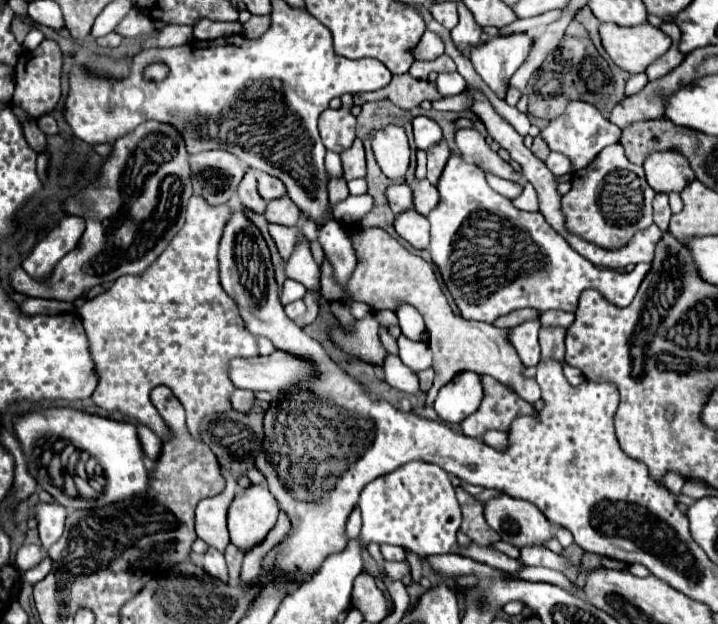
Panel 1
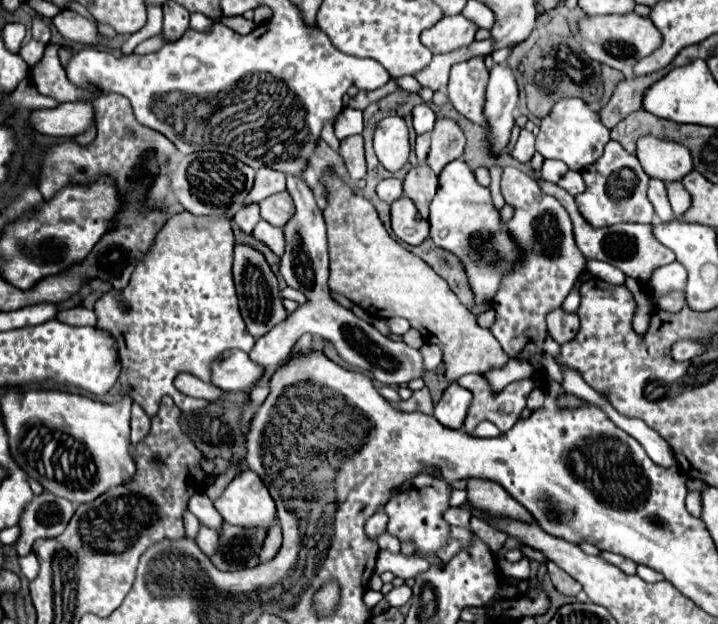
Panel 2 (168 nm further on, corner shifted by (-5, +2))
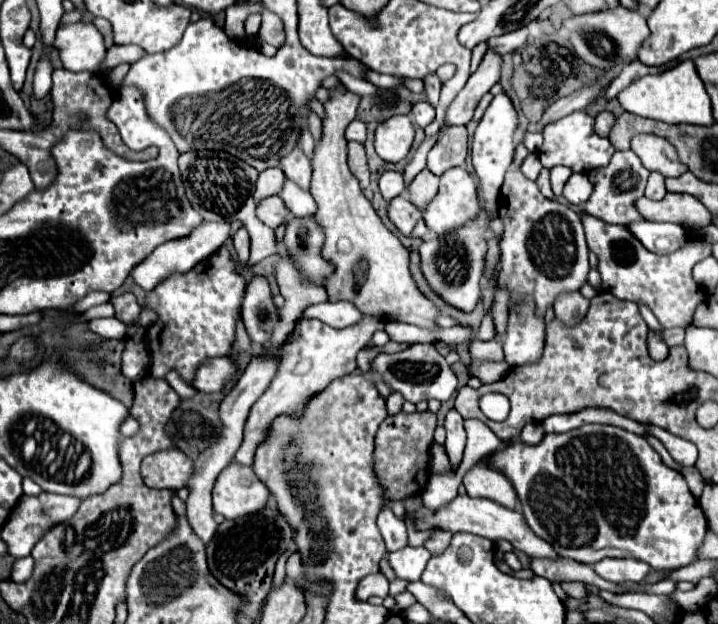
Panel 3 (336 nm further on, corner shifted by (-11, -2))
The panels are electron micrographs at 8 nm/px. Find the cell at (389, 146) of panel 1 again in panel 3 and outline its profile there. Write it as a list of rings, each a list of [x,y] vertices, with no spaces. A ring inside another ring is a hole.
[[[393,116],[375,130],[375,150],[387,162],[399,162],[413,144],[415,128],[409,116]]]

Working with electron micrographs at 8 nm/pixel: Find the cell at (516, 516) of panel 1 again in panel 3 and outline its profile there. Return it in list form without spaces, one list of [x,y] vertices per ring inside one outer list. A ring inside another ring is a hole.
[[[475,464],[465,476],[463,476],[463,486],[467,488],[467,494],[473,498],[489,498],[499,502],[505,508],[515,508],[517,506],[517,494],[511,486],[511,482],[497,470],[485,466],[485,464]]]

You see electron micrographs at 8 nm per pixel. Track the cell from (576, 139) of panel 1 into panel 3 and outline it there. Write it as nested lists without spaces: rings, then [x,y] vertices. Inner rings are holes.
[[[573,112],[565,118],[557,120],[555,124],[549,124],[543,130],[543,146],[539,150],[541,164],[549,170],[553,166],[567,166],[573,172],[581,172],[581,174],[605,166],[611,160],[611,156],[615,154],[615,148],[611,146],[611,142],[607,138],[595,136],[593,122],[595,122],[595,118],[591,118],[587,112]]]

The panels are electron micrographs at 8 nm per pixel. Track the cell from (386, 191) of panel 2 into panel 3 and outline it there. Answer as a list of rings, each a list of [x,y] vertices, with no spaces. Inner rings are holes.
[[[395,170],[383,172],[381,178],[379,178],[379,188],[381,188],[381,194],[383,194],[383,198],[385,198],[387,202],[393,200],[395,196],[405,194],[403,174],[401,174],[401,172],[395,172]]]

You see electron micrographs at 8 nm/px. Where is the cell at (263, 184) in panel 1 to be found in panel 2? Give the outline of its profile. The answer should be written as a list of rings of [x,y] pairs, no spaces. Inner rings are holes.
[[[259,168],[257,176],[255,176],[255,186],[249,192],[245,202],[261,202],[271,194],[283,192],[285,190],[285,176],[277,170],[269,170],[269,168]]]

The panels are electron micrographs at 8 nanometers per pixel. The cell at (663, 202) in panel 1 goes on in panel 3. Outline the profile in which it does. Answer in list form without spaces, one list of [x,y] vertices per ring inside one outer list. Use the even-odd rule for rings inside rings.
[[[651,172],[649,180],[647,180],[647,188],[645,188],[645,196],[651,200],[663,200],[663,196],[667,194],[667,190],[663,188],[665,178],[659,172]]]

